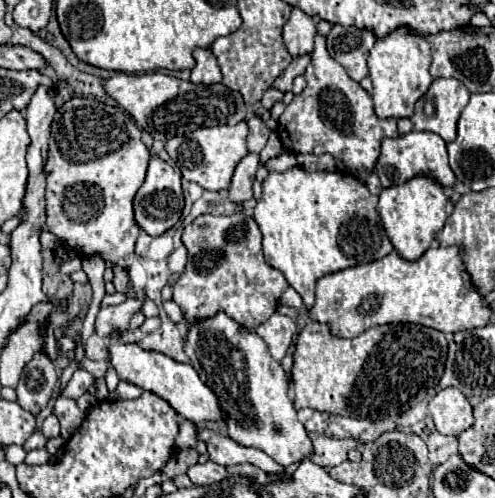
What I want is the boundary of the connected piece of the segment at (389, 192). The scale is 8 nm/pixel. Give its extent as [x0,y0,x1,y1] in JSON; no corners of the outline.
[378,175,448,261]

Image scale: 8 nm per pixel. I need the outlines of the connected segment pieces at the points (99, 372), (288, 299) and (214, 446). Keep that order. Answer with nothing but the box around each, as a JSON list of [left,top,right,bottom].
[[80,359,108,379],[282,287,304,309],[198,427,292,479]]

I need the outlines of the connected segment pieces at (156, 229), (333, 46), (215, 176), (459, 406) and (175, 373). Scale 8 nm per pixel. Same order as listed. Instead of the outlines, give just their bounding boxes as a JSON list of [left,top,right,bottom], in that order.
[[134,155,184,237],[326,25,376,81],[166,121,248,191],[428,387,474,435],[108,335,226,423]]

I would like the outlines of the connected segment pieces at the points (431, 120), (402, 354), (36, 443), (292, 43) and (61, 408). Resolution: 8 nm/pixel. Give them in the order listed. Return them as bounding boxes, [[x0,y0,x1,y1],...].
[[414,79,470,143],[292,321,448,437],[24,431,46,451],[284,9,316,57],[54,397,84,439]]

